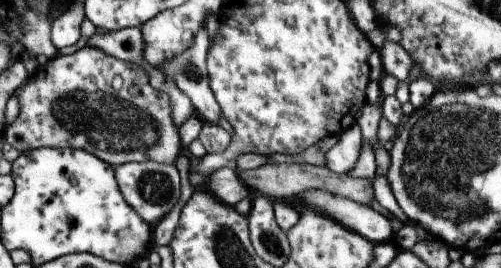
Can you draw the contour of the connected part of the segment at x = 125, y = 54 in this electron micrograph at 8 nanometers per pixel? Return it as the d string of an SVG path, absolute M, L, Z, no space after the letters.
M125 28L116 32L96 32L87 38L85 47L98 49L116 60L138 65L147 72L148 84L151 88L160 90L165 76L143 61L142 53L139 51L140 43L140 28Z

